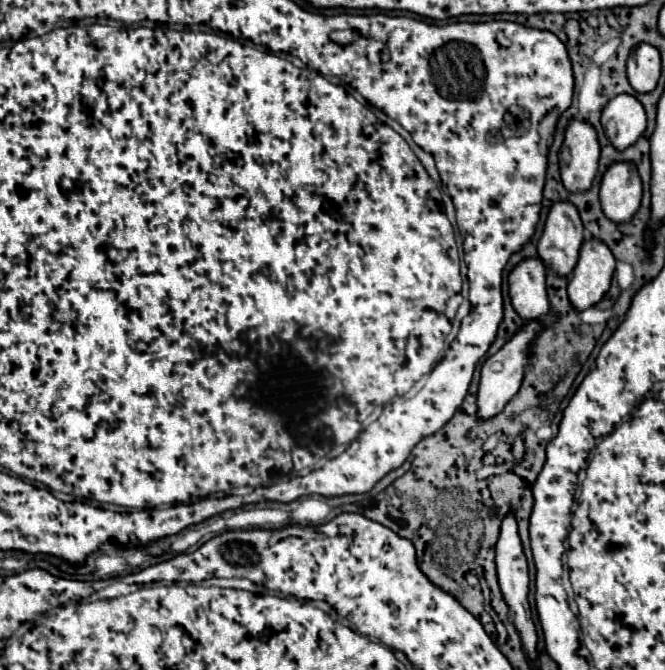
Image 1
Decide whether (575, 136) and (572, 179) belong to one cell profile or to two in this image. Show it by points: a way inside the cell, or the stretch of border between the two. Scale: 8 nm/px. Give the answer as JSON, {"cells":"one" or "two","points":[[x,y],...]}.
{"cells":"one","points":[[571,171]]}

